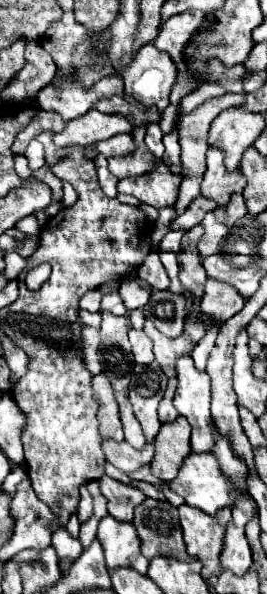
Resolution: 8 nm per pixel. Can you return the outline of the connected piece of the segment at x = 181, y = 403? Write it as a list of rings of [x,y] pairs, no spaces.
[[[188,355],[176,359],[178,389],[174,407],[184,415],[192,427],[192,451],[206,453],[214,445],[212,417],[210,417],[210,379],[208,373],[200,373]]]

